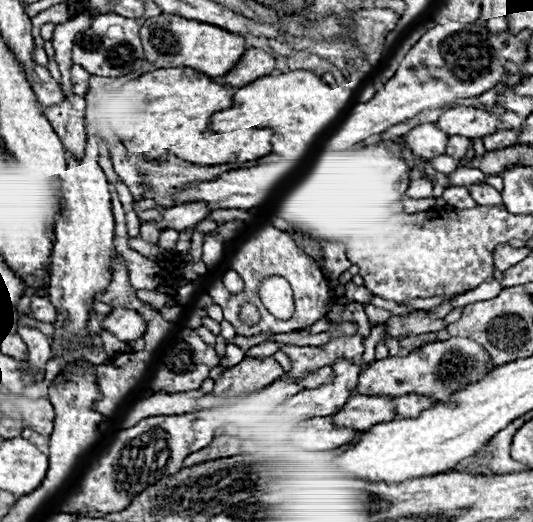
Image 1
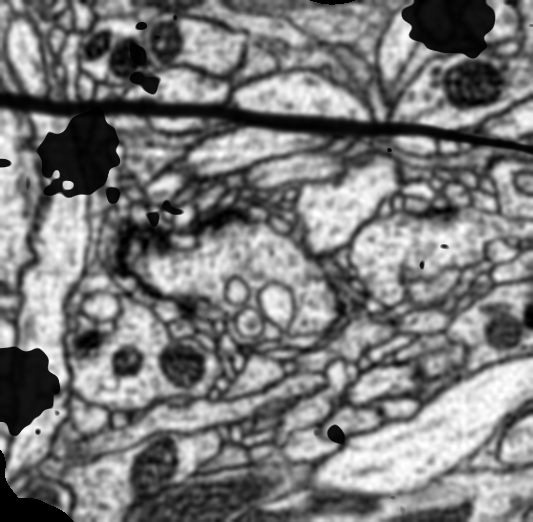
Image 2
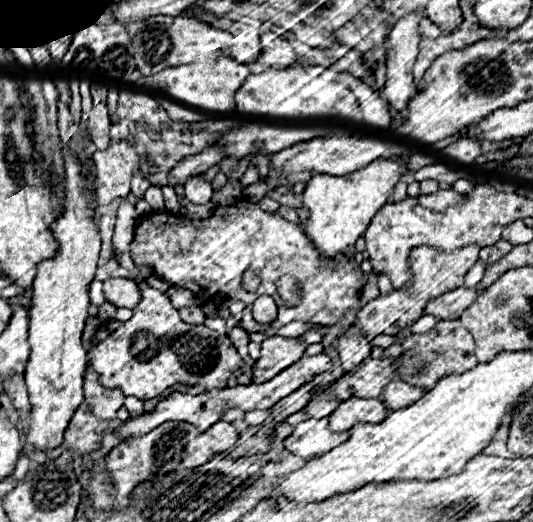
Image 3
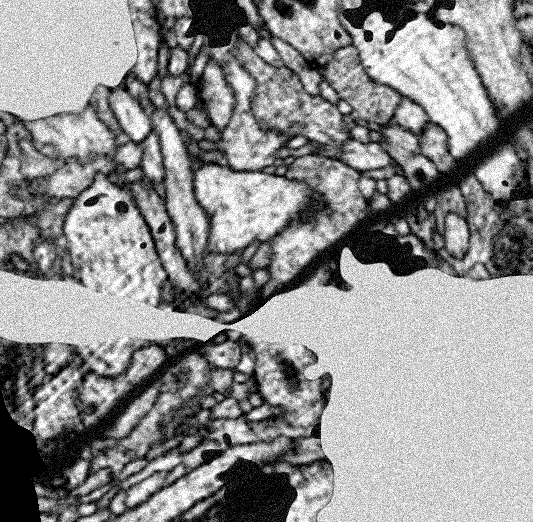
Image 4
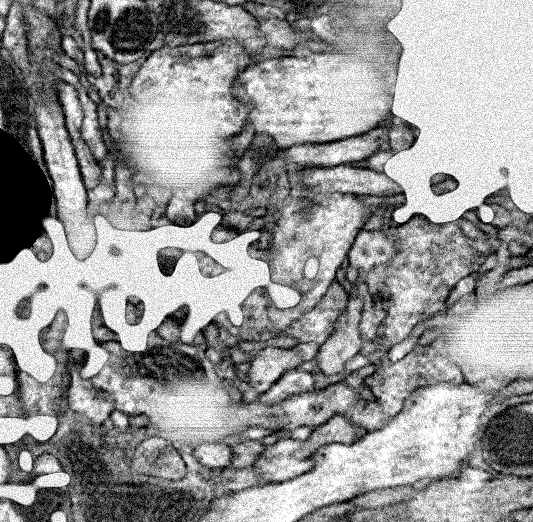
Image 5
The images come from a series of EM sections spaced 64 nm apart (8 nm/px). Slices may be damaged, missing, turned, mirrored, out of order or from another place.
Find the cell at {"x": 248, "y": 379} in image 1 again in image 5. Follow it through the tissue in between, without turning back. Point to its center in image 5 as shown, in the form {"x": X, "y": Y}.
{"x": 270, "y": 364}

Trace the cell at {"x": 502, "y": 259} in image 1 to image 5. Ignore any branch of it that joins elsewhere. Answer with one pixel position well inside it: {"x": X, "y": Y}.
{"x": 409, "y": 288}

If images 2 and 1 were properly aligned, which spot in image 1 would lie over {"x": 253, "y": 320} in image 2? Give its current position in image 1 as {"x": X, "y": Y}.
{"x": 251, "y": 312}

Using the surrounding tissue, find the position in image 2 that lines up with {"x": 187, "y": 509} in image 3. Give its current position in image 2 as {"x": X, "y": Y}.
{"x": 174, "y": 520}

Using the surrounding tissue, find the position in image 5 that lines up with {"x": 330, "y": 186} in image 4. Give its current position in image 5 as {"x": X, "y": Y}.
{"x": 308, "y": 317}

